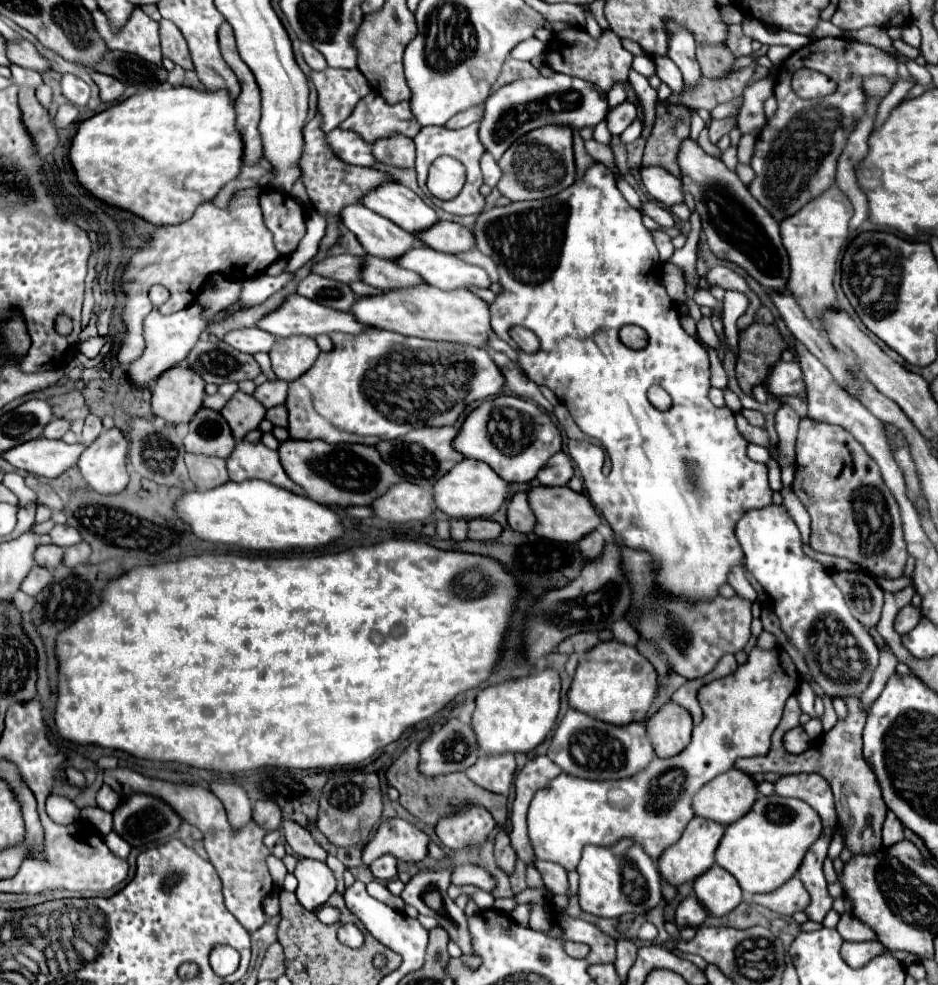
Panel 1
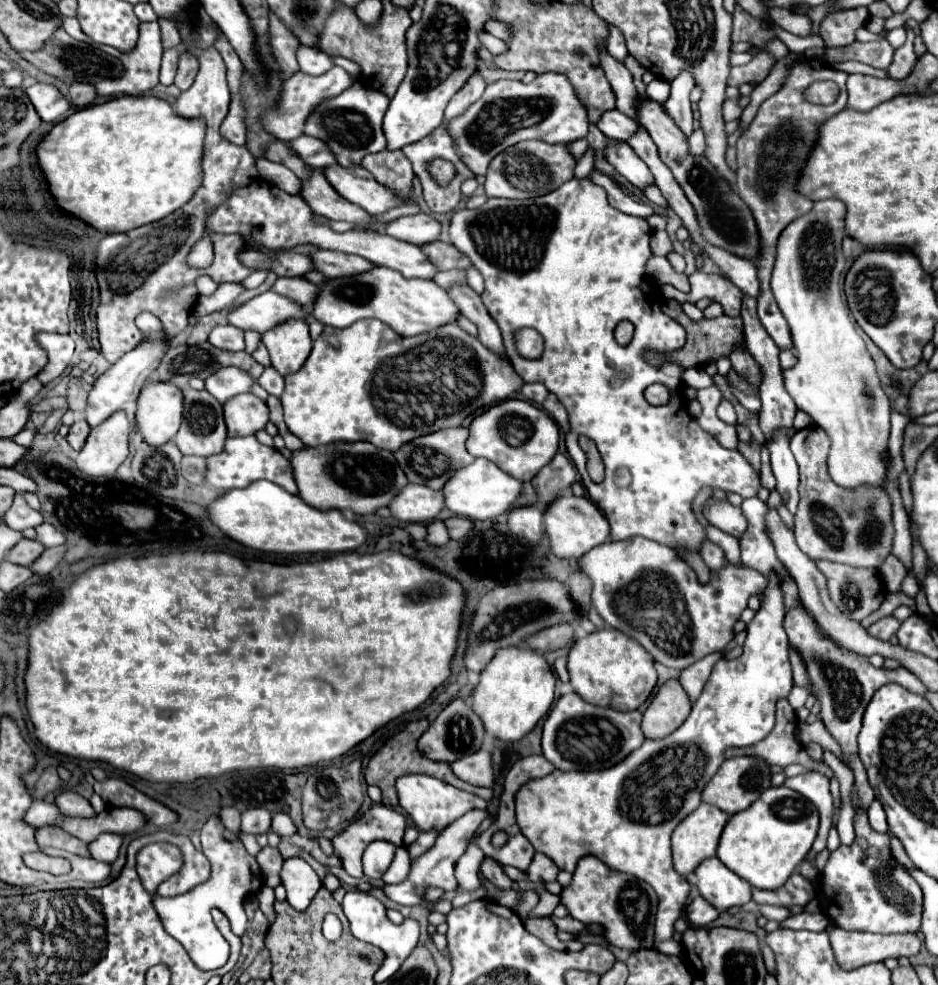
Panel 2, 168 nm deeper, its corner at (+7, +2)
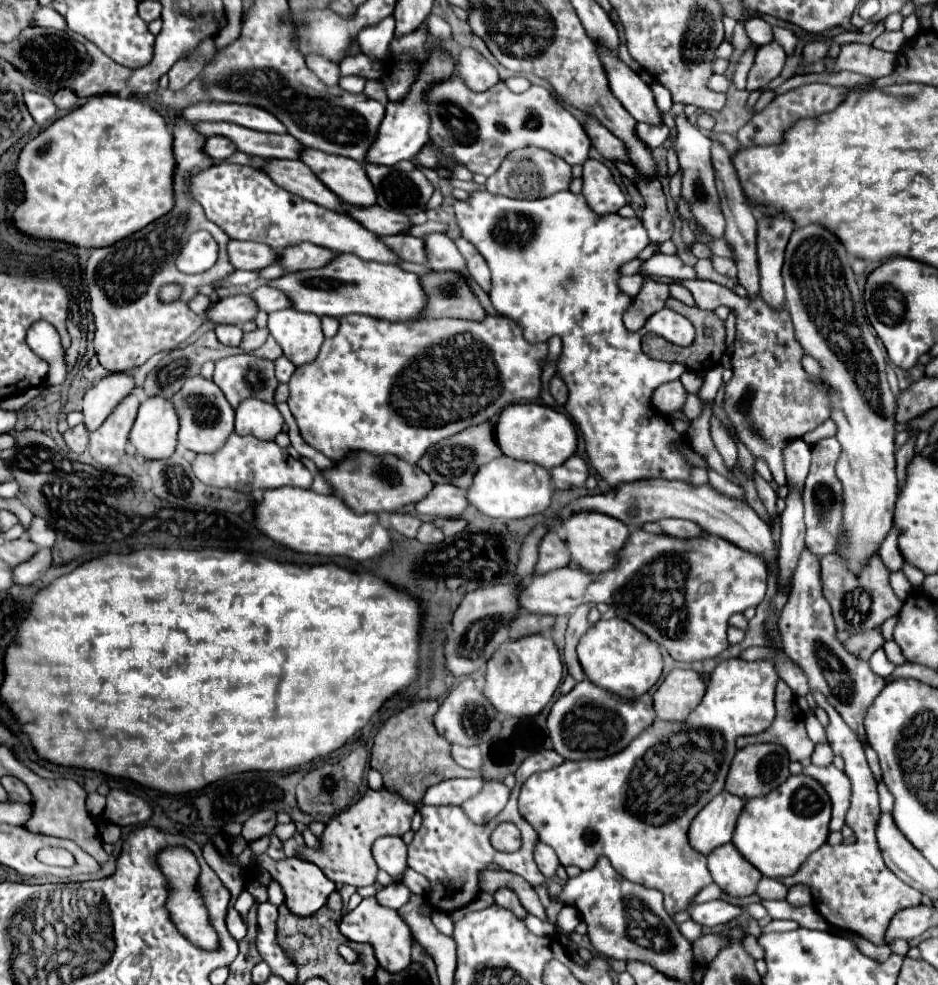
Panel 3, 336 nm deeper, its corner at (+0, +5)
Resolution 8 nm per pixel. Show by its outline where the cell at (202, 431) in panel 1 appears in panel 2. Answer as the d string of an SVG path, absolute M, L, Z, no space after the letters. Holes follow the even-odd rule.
M185 389L183 391L183 423L179 433L175 435L175 443L183 455L199 455L199 457L211 457L219 453L227 439L227 427L223 421L223 405L211 397L211 393Z

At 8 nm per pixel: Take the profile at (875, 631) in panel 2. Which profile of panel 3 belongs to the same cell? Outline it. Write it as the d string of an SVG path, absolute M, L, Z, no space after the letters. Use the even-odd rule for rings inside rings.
M880 628L858 632L846 640L846 646L850 648L850 652L860 654L862 658L870 658L882 644L884 644L884 636Z

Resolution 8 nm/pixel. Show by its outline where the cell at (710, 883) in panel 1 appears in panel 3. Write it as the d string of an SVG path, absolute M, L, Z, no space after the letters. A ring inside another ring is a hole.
M724 844L708 854L708 870L712 880L734 898L746 898L756 892L762 874L742 858L734 844Z

